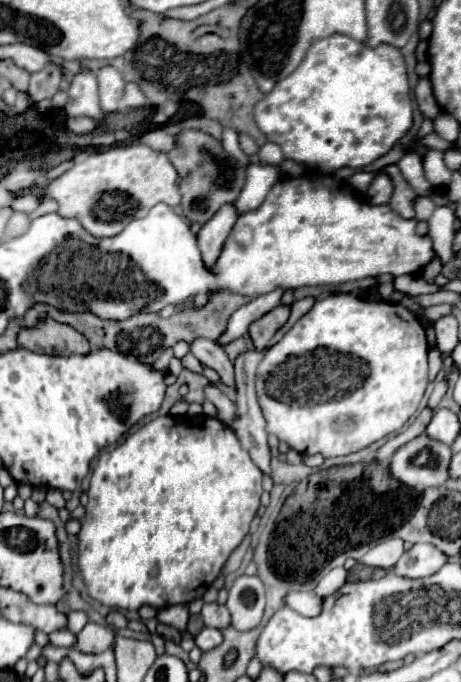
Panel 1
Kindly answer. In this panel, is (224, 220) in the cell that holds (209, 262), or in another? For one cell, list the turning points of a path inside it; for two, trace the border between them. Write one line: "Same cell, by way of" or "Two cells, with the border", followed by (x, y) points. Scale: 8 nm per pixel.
Same cell, by way of (216, 241)

